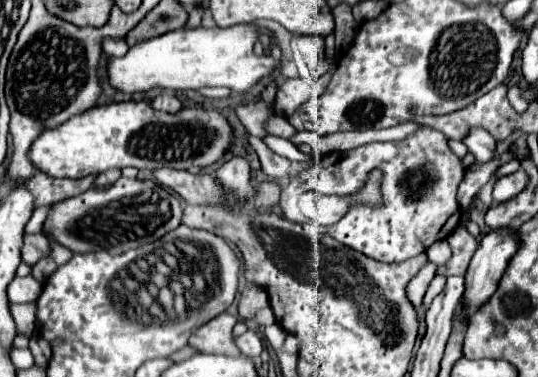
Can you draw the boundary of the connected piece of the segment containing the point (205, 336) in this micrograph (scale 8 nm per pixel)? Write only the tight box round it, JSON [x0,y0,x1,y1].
[189,313,239,355]

